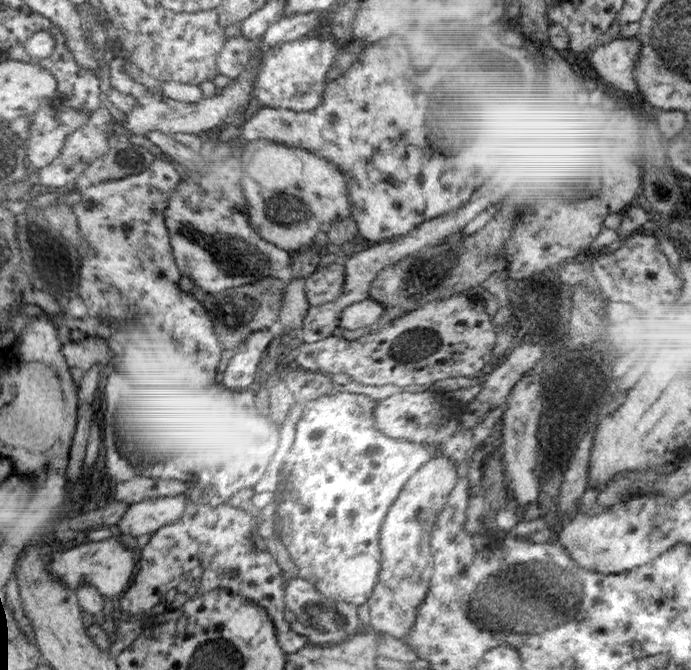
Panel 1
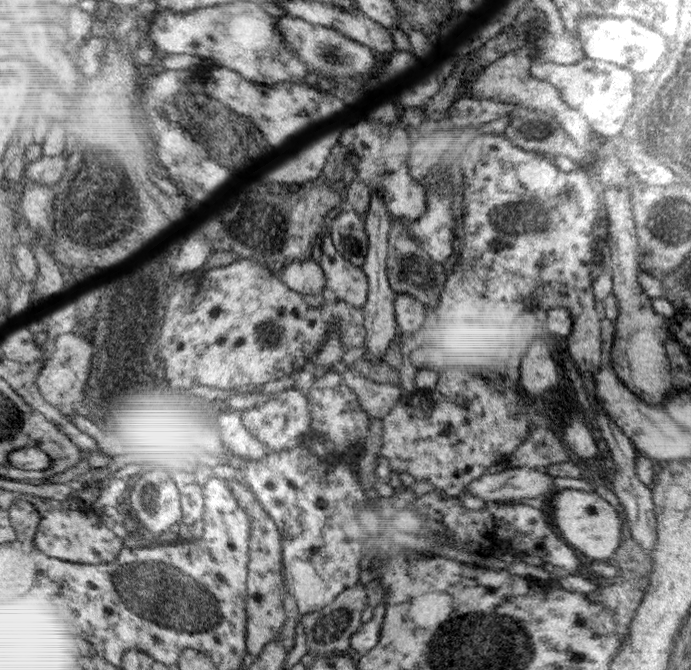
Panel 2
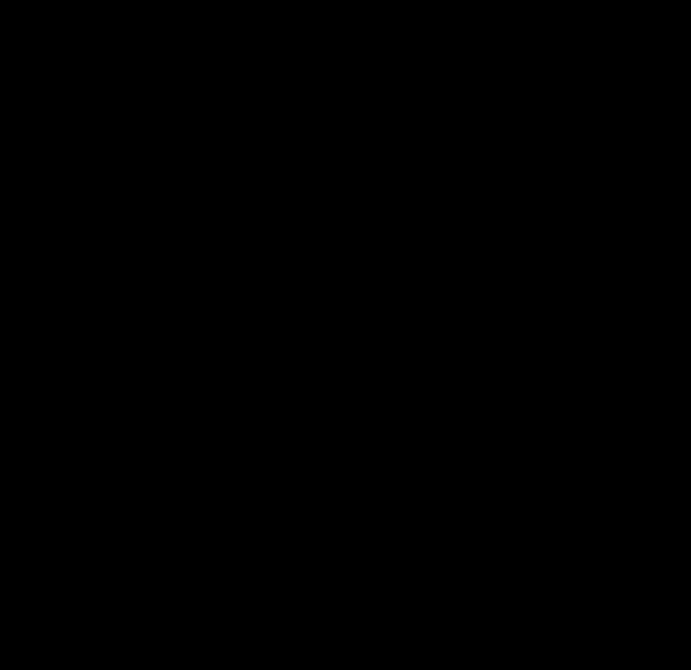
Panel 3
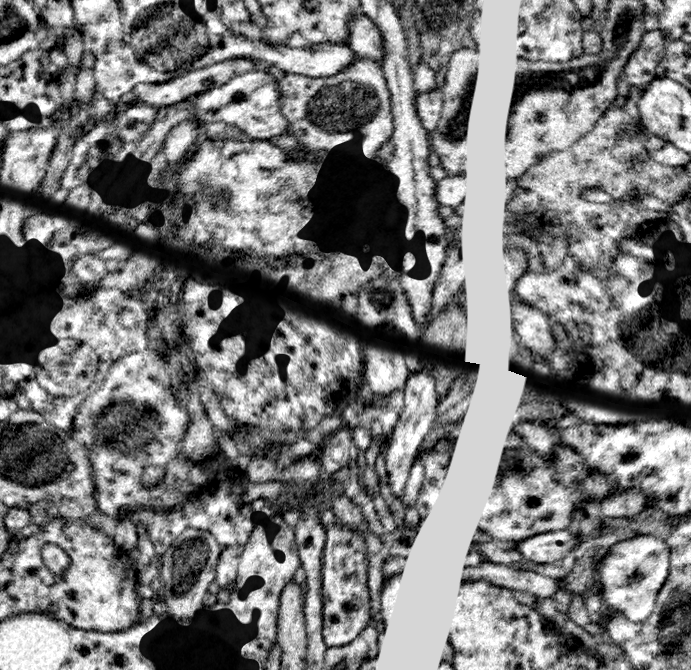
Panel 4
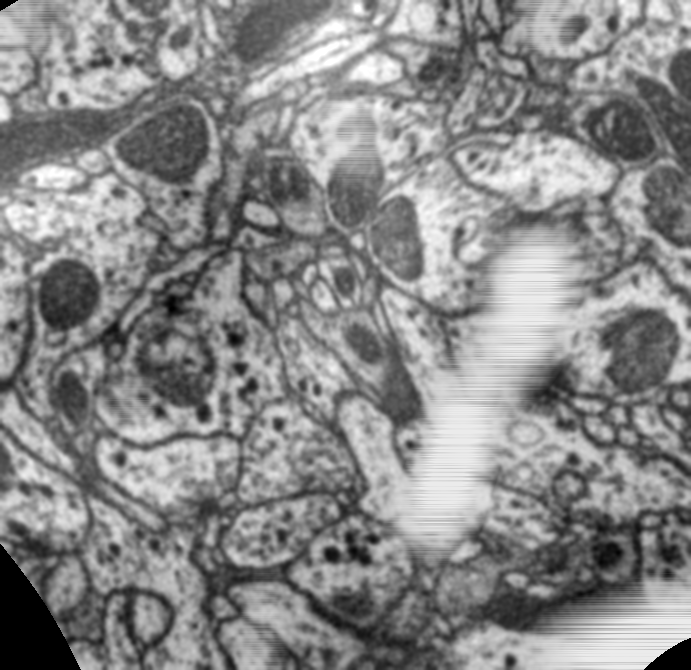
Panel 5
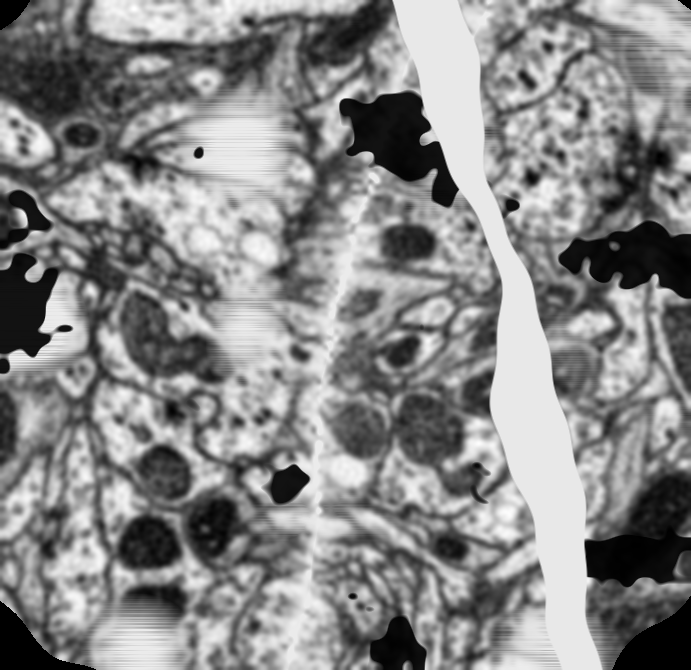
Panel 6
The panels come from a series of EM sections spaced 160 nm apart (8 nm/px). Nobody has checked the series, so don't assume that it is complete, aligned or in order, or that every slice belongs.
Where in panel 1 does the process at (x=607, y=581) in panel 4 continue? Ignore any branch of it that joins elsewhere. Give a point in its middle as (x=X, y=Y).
(x=109, y=565)

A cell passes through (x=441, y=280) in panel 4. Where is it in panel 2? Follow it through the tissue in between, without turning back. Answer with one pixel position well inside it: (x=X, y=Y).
(x=429, y=149)

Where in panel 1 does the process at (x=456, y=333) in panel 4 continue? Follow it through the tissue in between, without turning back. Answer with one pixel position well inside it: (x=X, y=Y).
(x=235, y=314)

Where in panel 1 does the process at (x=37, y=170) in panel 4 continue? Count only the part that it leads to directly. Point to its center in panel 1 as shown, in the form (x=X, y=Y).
(x=613, y=63)

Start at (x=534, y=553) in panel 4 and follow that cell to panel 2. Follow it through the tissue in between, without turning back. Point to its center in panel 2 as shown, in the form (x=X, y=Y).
(x=517, y=484)

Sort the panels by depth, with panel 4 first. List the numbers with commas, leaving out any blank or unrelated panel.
4, 2, 1, 6, 5

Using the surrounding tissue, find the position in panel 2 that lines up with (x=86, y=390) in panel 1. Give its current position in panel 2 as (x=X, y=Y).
(x=596, y=355)

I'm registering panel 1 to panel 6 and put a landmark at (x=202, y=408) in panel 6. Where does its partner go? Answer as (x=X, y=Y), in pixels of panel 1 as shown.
(x=424, y=66)

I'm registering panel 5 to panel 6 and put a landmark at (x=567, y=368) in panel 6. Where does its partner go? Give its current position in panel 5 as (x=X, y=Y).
(x=297, y=196)

